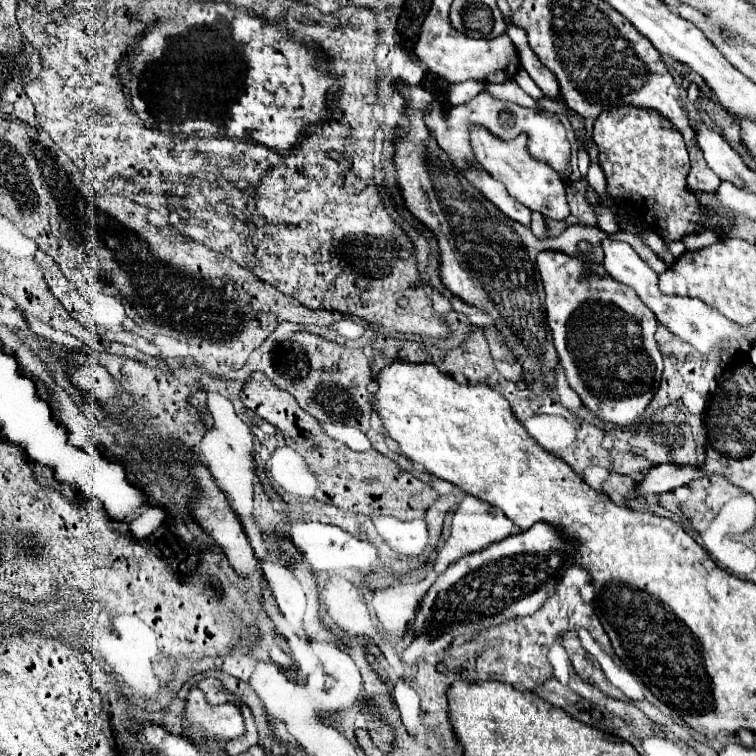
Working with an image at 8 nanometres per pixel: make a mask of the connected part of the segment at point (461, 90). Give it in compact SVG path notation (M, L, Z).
M468 80L464 84L454 84L448 92L448 102L452 106L458 106L458 104L466 104L468 100L472 100L474 96L478 96L480 92L484 90L484 84L476 82L476 80Z

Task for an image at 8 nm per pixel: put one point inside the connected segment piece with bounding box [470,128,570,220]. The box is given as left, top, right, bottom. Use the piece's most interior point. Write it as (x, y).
(535, 184)

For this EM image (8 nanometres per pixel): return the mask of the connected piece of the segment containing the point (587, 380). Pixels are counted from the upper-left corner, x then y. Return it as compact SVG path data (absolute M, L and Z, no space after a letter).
M546 250L538 254L538 270L546 292L546 318L552 330L554 346L560 364L566 370L568 384L578 392L582 404L588 406L604 422L630 426L636 424L656 392L656 384L662 376L662 356L654 338L658 320L650 308L636 296L632 288L620 284L610 276L596 276L586 272L584 260L570 258L564 252Z

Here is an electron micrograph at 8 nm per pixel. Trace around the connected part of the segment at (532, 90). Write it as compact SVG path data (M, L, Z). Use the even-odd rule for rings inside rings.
M520 66L520 72L516 72L516 76L514 76L514 80L516 80L516 84L524 90L524 92L528 92L534 100L538 100L538 98L542 98L544 94L542 94L542 90L534 84L534 80L528 76L528 72Z

